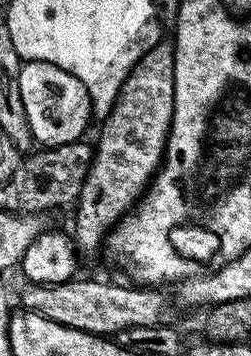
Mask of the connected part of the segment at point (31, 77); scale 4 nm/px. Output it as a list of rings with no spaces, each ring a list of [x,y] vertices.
[[[28,60],[19,71],[19,85],[21,102],[25,102],[25,118],[29,118],[31,133],[40,145],[56,148],[84,135],[93,113],[87,88],[77,77],[49,62]]]

